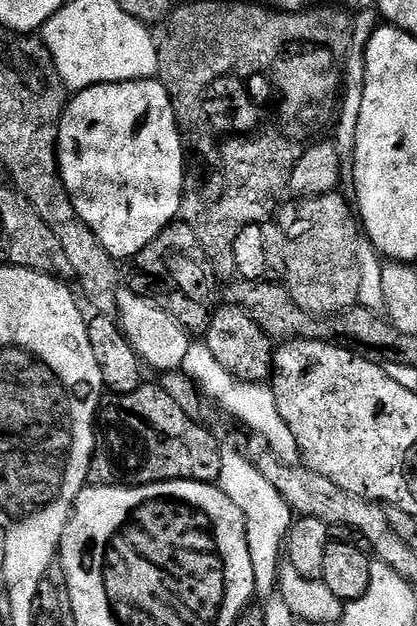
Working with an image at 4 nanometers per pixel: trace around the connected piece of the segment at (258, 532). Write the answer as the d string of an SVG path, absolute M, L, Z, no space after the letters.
M225 449L217 486L233 501L246 523L246 544L252 558L256 598L266 601L278 588L279 568L283 555L282 545L293 522L291 506L281 497L277 489L265 480L258 466L245 459L239 452Z

